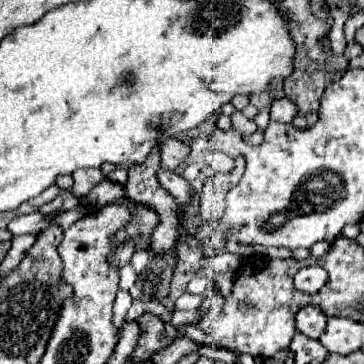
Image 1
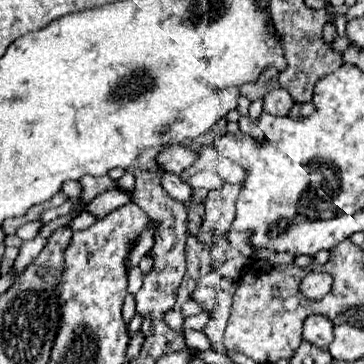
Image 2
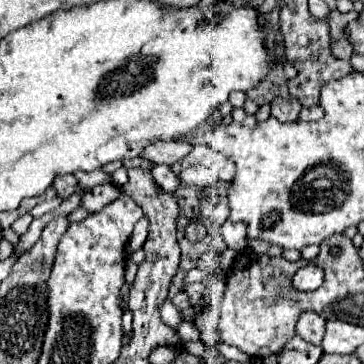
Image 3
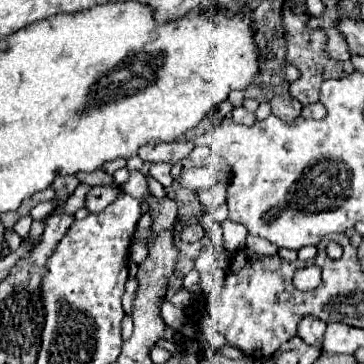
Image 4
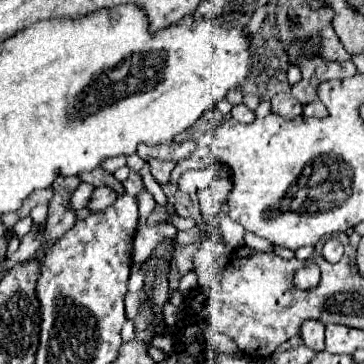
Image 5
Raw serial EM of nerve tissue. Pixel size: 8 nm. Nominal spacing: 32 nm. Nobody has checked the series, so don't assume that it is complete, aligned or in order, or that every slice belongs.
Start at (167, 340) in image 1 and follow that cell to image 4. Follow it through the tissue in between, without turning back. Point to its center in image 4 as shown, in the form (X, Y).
(154, 273)

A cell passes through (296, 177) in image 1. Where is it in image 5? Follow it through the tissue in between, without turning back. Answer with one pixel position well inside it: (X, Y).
(295, 179)

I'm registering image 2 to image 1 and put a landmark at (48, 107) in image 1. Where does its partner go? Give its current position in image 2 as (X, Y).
(55, 114)

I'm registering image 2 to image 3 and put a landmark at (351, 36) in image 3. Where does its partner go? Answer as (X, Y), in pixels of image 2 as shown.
(344, 29)

